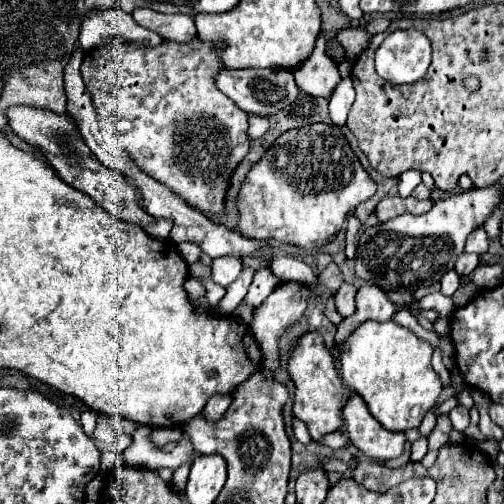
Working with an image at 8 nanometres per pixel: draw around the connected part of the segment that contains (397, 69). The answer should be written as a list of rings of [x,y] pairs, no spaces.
[[[413,28],[391,33],[375,52],[375,70],[391,84],[411,84],[421,80],[429,64],[431,42]]]

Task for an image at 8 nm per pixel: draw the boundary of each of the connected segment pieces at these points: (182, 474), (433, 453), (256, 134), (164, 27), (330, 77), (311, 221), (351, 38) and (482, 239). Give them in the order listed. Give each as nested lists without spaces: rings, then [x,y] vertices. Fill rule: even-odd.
[[[183,466],[183,468],[179,468],[177,472],[173,472],[171,484],[173,484],[173,488],[177,488],[177,492],[183,492],[185,482],[187,482],[187,476],[189,476],[189,466]]]
[[[447,414],[437,416],[437,424],[435,424],[435,428],[433,428],[431,434],[427,436],[427,440],[429,440],[429,450],[427,450],[425,458],[421,460],[421,464],[423,464],[425,468],[431,468],[431,466],[433,466],[433,462],[437,460],[437,452],[439,452],[439,448],[441,448],[443,444],[447,444],[447,436],[449,436],[449,432],[451,432],[451,422],[449,422]]]
[[[249,116],[249,130],[247,130],[247,134],[251,138],[261,138],[267,132],[267,128],[269,128],[267,118],[263,118],[263,116]]]
[[[137,8],[131,16],[139,26],[153,30],[165,40],[173,40],[179,44],[191,42],[197,34],[193,18],[187,14],[164,14],[151,8]]]
[[[319,36],[317,48],[313,50],[313,54],[293,70],[293,76],[295,76],[297,86],[303,92],[311,96],[323,96],[323,98],[331,96],[341,76],[337,72],[337,64],[325,54],[323,36]]]
[[[307,124],[281,134],[259,162],[247,172],[235,198],[239,220],[237,228],[249,238],[273,238],[301,248],[319,248],[327,244],[339,230],[349,212],[375,194],[375,182],[359,164],[349,148],[343,132],[335,124]]]
[[[355,26],[355,28],[345,28],[337,34],[337,40],[341,42],[341,46],[345,48],[347,52],[347,58],[349,60],[355,60],[371,42],[371,34],[361,28],[361,26]]]
[[[479,226],[475,228],[469,236],[467,236],[467,242],[465,242],[465,252],[475,252],[475,254],[483,254],[487,252],[487,232]]]

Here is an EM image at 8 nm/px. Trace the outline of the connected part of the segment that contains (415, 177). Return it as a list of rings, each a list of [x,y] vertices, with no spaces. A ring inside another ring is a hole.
[[[409,170],[401,174],[397,178],[397,192],[399,192],[399,196],[409,196],[413,192],[413,188],[422,182],[421,174],[417,170]]]

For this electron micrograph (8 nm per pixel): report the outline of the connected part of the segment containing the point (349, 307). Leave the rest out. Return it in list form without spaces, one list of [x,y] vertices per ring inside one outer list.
[[[343,284],[337,294],[335,294],[335,304],[337,304],[337,312],[343,318],[349,318],[355,314],[355,292],[357,288],[351,284]]]

